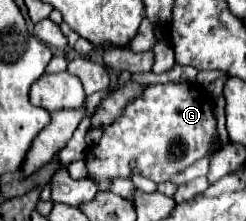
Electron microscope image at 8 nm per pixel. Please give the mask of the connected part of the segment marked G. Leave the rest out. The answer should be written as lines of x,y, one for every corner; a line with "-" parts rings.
154,84
136,102
130,102
124,114
104,130
100,142
86,152
88,176
96,180
102,192
108,190
110,178
126,178
132,170
160,184
204,158
214,136
216,118
212,114
212,100
198,84

